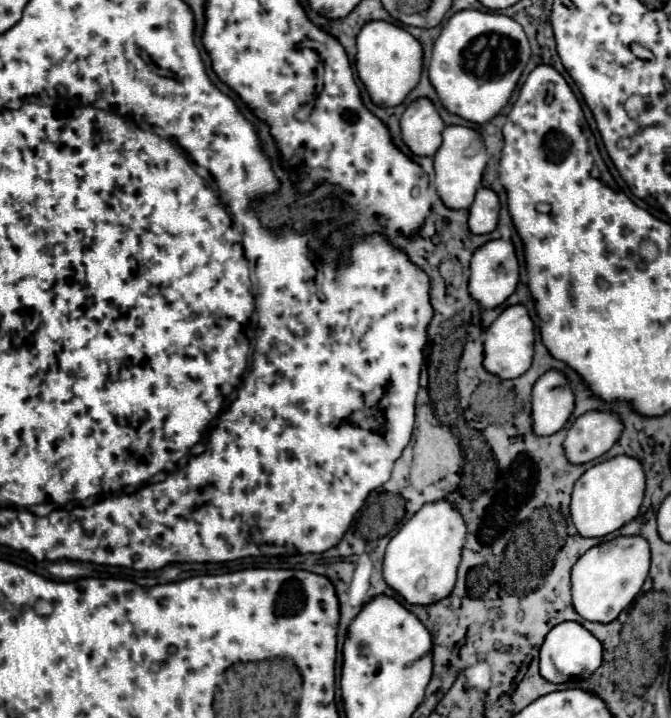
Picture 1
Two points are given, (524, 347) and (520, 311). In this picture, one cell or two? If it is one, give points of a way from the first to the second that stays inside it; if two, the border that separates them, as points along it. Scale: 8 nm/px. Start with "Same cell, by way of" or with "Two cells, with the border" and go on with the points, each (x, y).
Same cell, by way of (503, 323)

